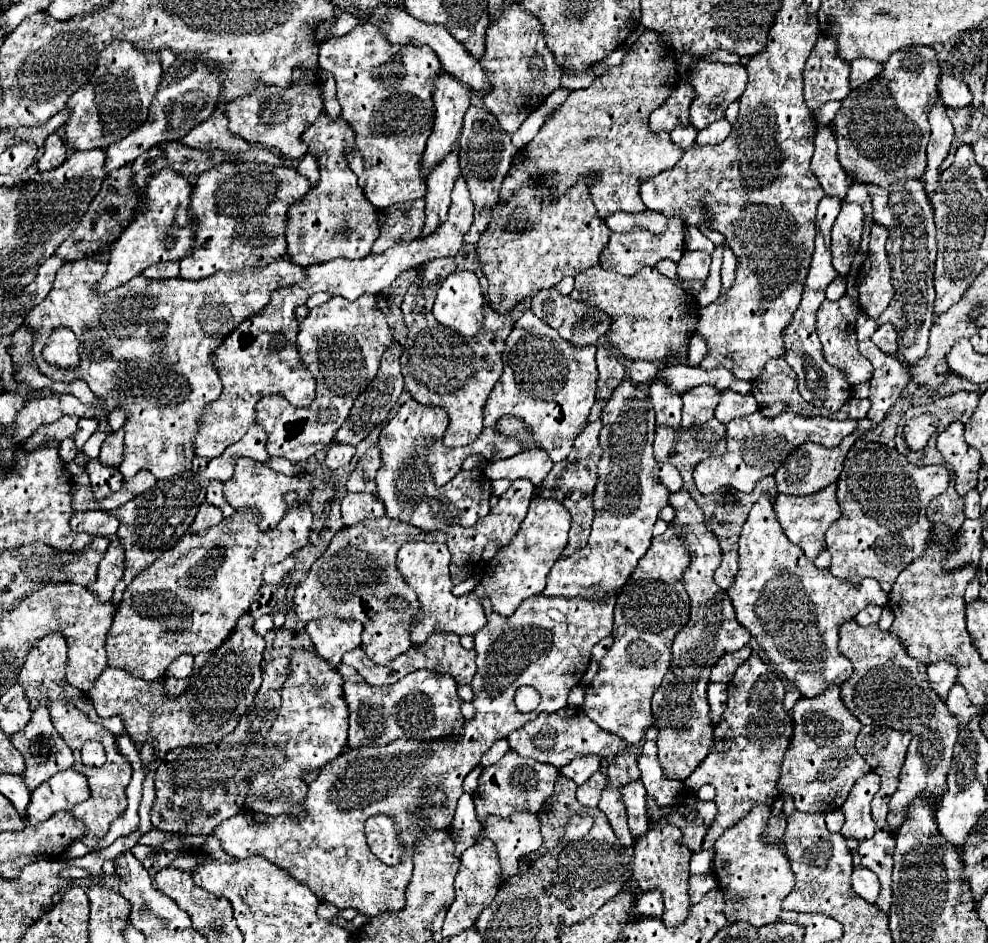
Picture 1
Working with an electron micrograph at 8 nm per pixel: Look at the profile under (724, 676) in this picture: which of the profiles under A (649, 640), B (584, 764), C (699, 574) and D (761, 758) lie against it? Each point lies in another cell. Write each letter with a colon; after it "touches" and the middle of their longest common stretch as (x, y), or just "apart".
A: apart
B: apart
C: touches (721, 656)
D: touches (739, 666)

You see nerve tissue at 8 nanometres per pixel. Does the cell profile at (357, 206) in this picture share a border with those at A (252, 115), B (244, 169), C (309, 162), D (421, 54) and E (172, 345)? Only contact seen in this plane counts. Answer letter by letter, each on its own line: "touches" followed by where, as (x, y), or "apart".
A: touches (309, 126)
B: touches (286, 219)
C: touches (318, 168)
D: touches (350, 167)
E: touches (293, 262)

